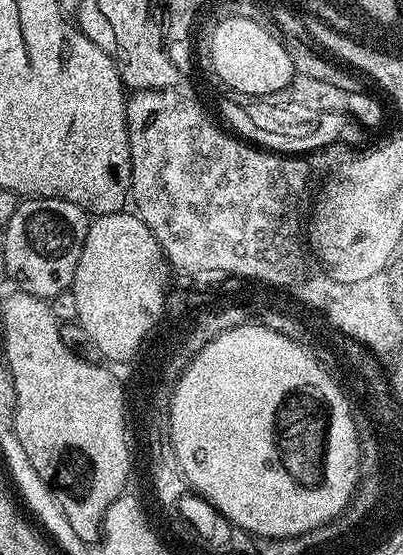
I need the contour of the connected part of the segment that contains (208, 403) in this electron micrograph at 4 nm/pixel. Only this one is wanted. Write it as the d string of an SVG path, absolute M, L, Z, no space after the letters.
M236 329L234 333L225 333L221 336L221 341L216 343L215 347L211 351L207 351L201 357L197 357L197 365L189 368L189 374L177 380L177 383L173 389L173 395L170 399L170 437L179 439L179 447L185 459L183 468L189 469L189 477L195 479L192 488L196 490L198 494L207 492L210 496L208 502L215 507L215 509L222 514L229 521L229 524L236 527L238 530L246 529L247 532L253 533L257 537L298 537L304 533L310 533L313 529L318 529L324 525L336 522L340 518L341 514L345 512L345 506L349 504L353 499L353 492L351 491L351 479L358 477L357 472L357 453L355 452L355 445L352 442L351 427L349 425L349 413L344 413L343 402L341 397L336 397L335 390L333 390L333 384L330 381L325 381L324 374L317 370L317 365L312 365L309 361L309 357L304 357L300 353L300 350L287 347L286 341L281 341L277 337L277 333L265 333L263 331L239 331Z

